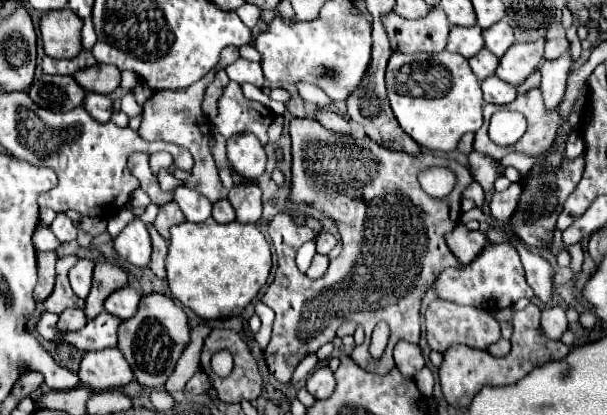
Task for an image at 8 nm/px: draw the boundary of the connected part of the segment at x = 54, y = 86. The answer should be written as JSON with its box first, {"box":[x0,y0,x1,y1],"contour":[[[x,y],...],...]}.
{"box":[29,75,85,111],"contour":[[[41,75],[29,87],[29,97],[49,111],[71,111],[83,105],[85,91],[69,75]]]}

